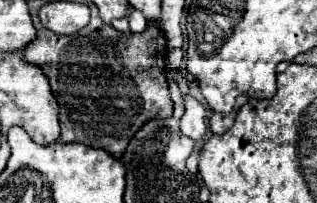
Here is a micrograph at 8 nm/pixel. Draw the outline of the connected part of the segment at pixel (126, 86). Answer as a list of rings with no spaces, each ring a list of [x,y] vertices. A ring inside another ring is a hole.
[[[36,18],[36,20],[34,20],[34,26],[36,26],[36,30],[38,30],[38,34],[36,34],[36,38],[30,42],[30,46],[24,48],[24,60],[42,66],[42,70],[44,70],[46,76],[50,78],[52,92],[54,92],[54,96],[56,96],[56,100],[58,100],[58,104],[60,104],[60,126],[62,126],[60,140],[62,140],[62,142],[82,142],[82,144],[88,144],[88,146],[94,146],[94,148],[106,148],[112,156],[118,156],[118,158],[120,158],[120,156],[124,154],[124,150],[126,150],[126,146],[128,146],[128,142],[130,142],[130,138],[136,134],[136,130],[138,130],[146,120],[172,116],[174,106],[172,106],[172,100],[170,100],[170,94],[168,94],[168,80],[166,80],[166,38],[164,38],[162,30],[160,30],[158,26],[154,26],[154,24],[150,24],[142,34],[130,34],[130,36],[124,36],[122,32],[114,30],[112,26],[104,26],[104,22],[100,22],[100,20],[94,22],[94,24],[96,24],[96,26],[94,26],[94,28],[90,26],[90,32],[88,32],[88,26],[86,26],[86,28],[82,28],[80,32],[76,32],[76,34],[72,34],[72,36],[58,36],[58,34],[46,30],[46,28],[40,24],[40,20]],[[88,82],[92,82],[94,86],[102,86],[102,92],[92,94],[92,92],[86,88]]]

